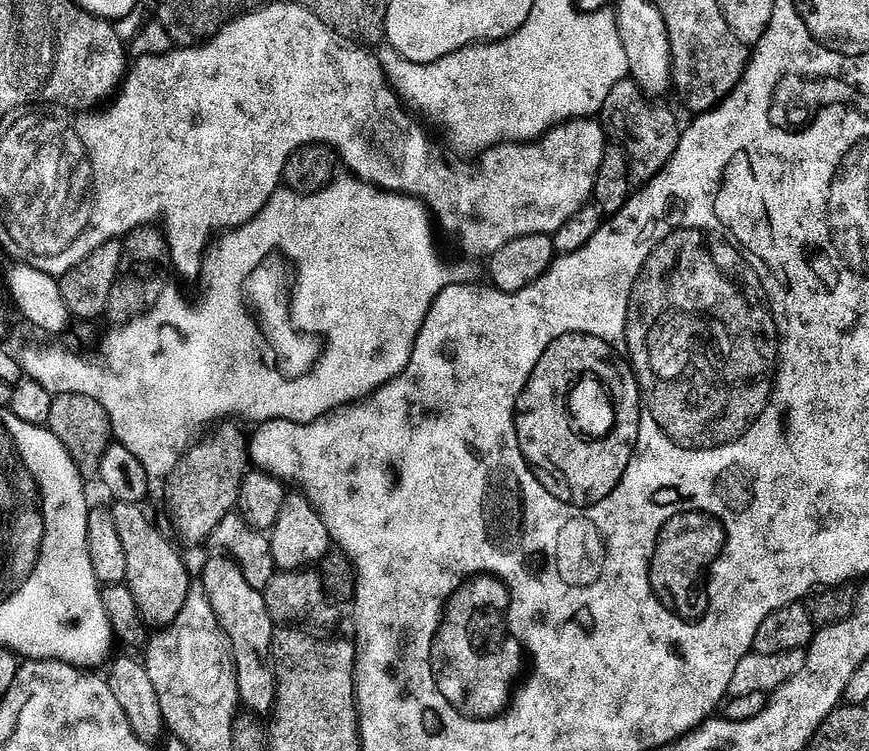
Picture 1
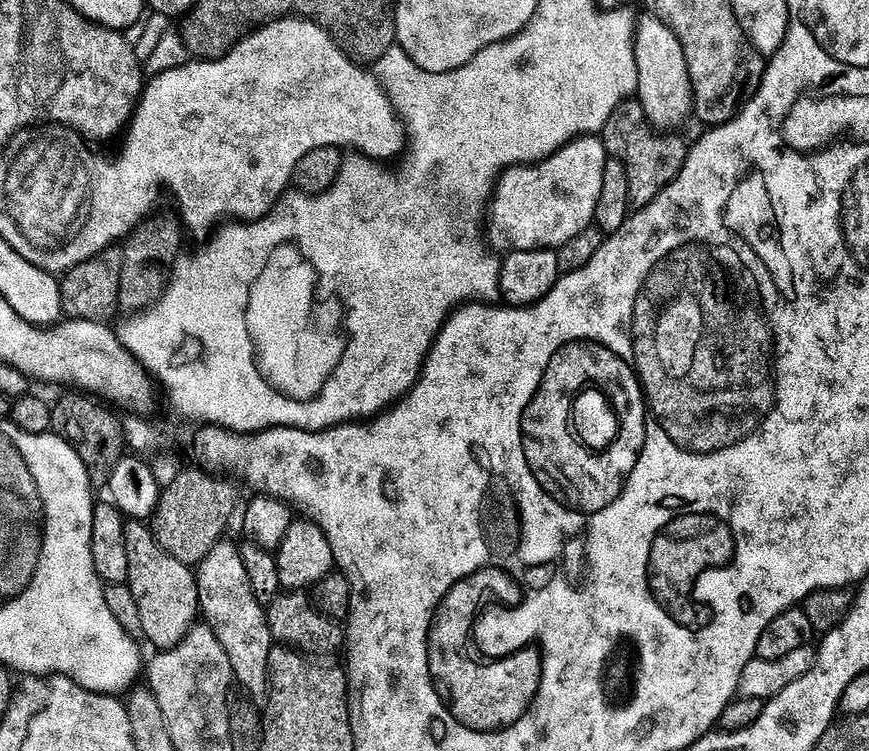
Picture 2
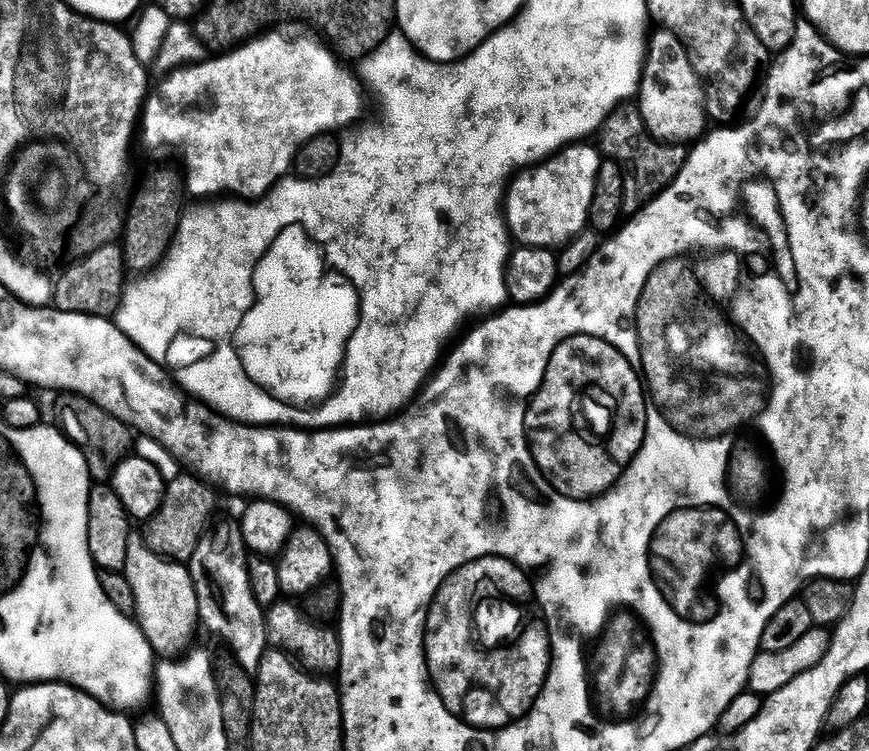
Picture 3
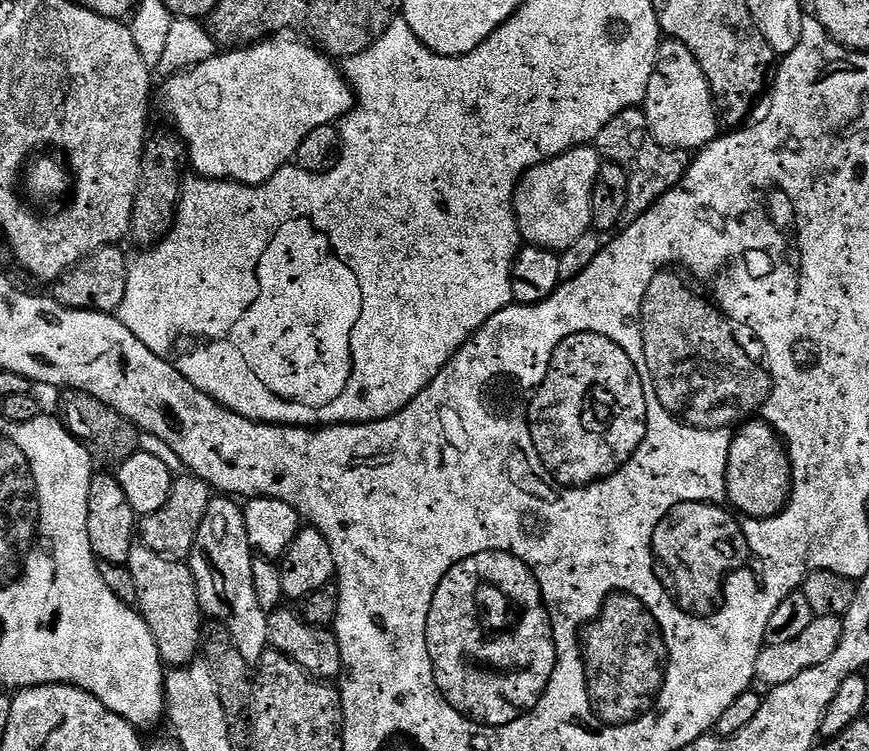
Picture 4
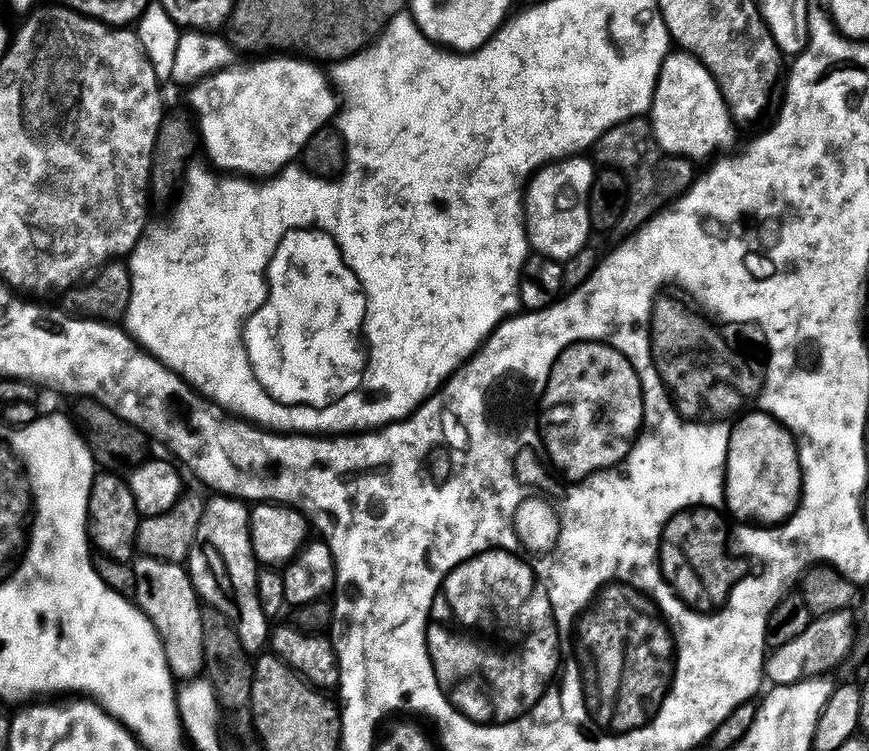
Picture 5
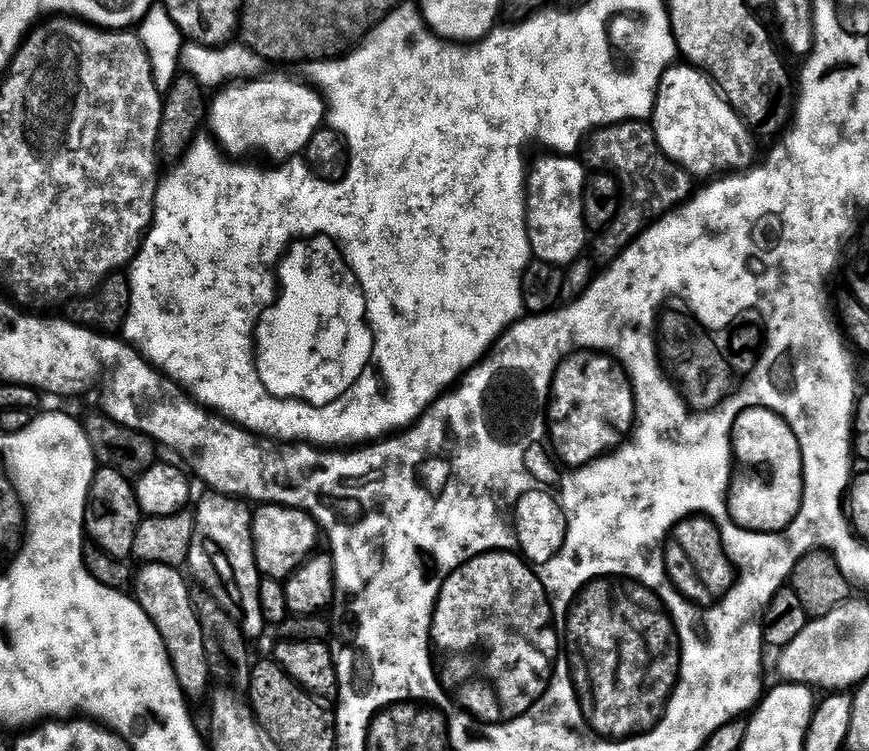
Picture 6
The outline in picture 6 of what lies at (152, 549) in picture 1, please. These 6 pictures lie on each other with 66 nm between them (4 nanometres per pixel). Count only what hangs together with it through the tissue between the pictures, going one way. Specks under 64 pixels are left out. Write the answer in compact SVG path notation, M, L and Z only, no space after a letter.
M145 564L134 576L134 598L146 610L150 622L162 634L162 644L166 646L166 654L174 674L178 678L178 686L184 691L189 701L195 702L209 695L208 683L214 677L206 658L206 642L202 642L202 622L198 622L196 607L192 601L193 589L188 589L189 577L181 569L162 566L161 564Z

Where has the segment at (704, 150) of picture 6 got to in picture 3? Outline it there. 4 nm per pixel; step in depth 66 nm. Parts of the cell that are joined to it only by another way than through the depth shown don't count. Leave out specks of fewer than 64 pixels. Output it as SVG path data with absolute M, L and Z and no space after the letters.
M656 30L651 33L648 42L648 52L644 57L644 77L640 80L640 90L638 93L638 107L650 134L657 140L665 142L696 142L705 135L706 127L709 123L708 114L704 110L706 99L706 88L702 83L699 74L694 70L694 66L688 57L688 51L684 49L684 44L673 32L667 30Z

